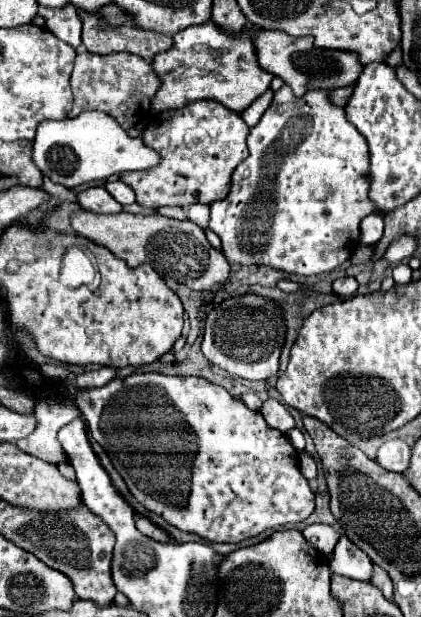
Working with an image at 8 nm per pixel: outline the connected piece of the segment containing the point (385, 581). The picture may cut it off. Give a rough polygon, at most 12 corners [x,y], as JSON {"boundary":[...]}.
{"boundary":[[373,566],[369,580],[385,598],[393,598],[393,584],[389,574]]}

